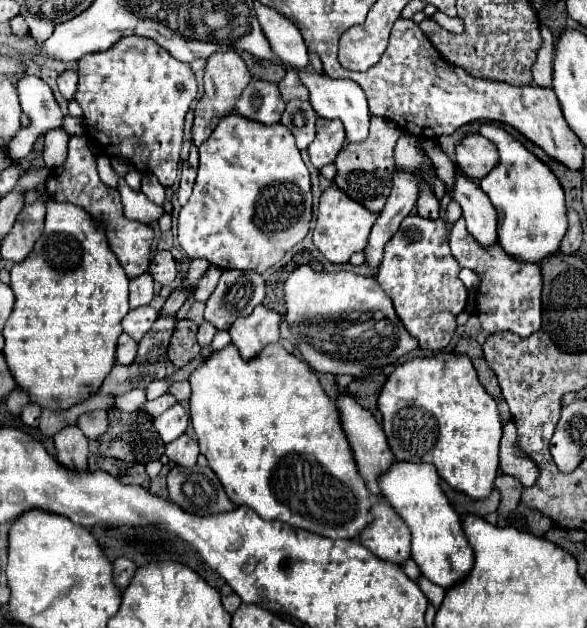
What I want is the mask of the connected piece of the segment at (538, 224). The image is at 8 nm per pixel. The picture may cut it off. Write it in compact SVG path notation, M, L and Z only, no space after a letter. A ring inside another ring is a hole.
M484 125L480 135L490 139L500 155L498 165L480 181L480 189L488 195L498 215L498 241L508 255L522 261L542 261L558 251L558 245L566 233L566 205L564 189L552 169L530 153L508 131Z

